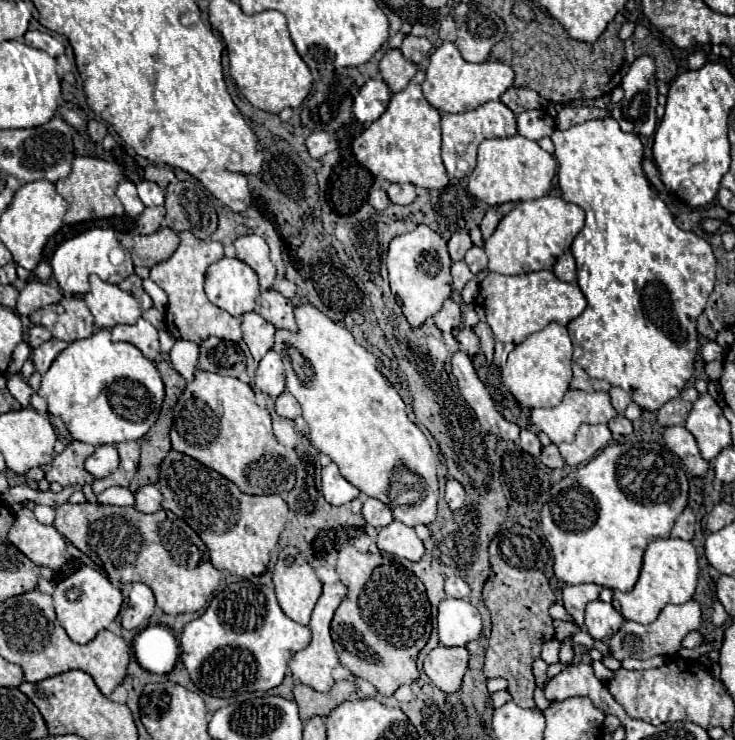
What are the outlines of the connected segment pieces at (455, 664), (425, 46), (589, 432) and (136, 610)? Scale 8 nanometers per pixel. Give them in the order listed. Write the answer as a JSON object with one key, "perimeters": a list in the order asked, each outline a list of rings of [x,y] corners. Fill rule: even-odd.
{"perimeters":[[[[438,645],[424,659],[424,673],[444,693],[454,693],[462,687],[466,669],[468,669],[468,649],[466,647]]],[[[406,35],[404,37],[404,43],[400,47],[400,51],[404,53],[406,59],[410,59],[412,63],[420,63],[428,53],[430,53],[432,45],[426,37],[416,37],[416,35]]],[[[582,425],[572,443],[560,445],[560,453],[568,465],[576,467],[592,459],[600,449],[608,445],[610,439],[612,439],[612,433],[608,425]]],[[[134,583],[128,597],[128,607],[122,615],[122,627],[124,629],[142,627],[154,613],[154,607],[156,607],[156,601],[154,601],[152,589],[144,583]]]]}

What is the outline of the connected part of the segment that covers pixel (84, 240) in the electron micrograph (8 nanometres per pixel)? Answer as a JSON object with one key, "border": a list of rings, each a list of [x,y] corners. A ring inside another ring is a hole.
{"border":[[[98,227],[78,235],[74,239],[68,239],[64,245],[60,245],[56,249],[54,257],[52,257],[52,269],[54,269],[54,277],[56,277],[58,285],[60,285],[60,289],[66,295],[84,295],[90,289],[90,285],[88,285],[88,277],[90,275],[98,275],[102,281],[114,283],[114,285],[118,285],[128,275],[132,275],[134,273],[134,265],[132,265],[132,259],[130,259],[130,251],[124,249],[126,259],[120,265],[110,263],[110,251],[114,247],[122,247],[120,241],[116,239],[114,231],[112,229],[98,229]]]}

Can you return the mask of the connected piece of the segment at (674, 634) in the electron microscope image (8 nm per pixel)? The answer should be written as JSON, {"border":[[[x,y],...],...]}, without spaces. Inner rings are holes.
{"border":[[[688,601],[684,605],[666,605],[658,615],[658,619],[650,625],[624,621],[620,631],[610,639],[608,647],[610,653],[620,661],[626,657],[650,659],[654,655],[672,655],[680,649],[680,643],[686,637],[686,633],[700,629],[700,625],[702,625],[702,617],[700,617],[700,605],[696,601]]]}

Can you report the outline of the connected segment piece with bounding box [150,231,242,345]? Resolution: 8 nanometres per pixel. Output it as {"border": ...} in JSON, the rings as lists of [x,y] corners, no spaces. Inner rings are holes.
{"border":[[[190,231],[180,233],[180,245],[176,253],[152,267],[150,279],[166,291],[168,295],[168,309],[166,309],[166,327],[174,339],[184,339],[184,341],[194,341],[200,345],[200,341],[208,339],[210,335],[220,337],[224,341],[234,341],[238,343],[242,339],[240,333],[240,319],[234,319],[228,311],[212,305],[204,293],[204,273],[206,269],[224,257],[224,247],[222,243],[216,241],[202,241],[196,239]]]}

